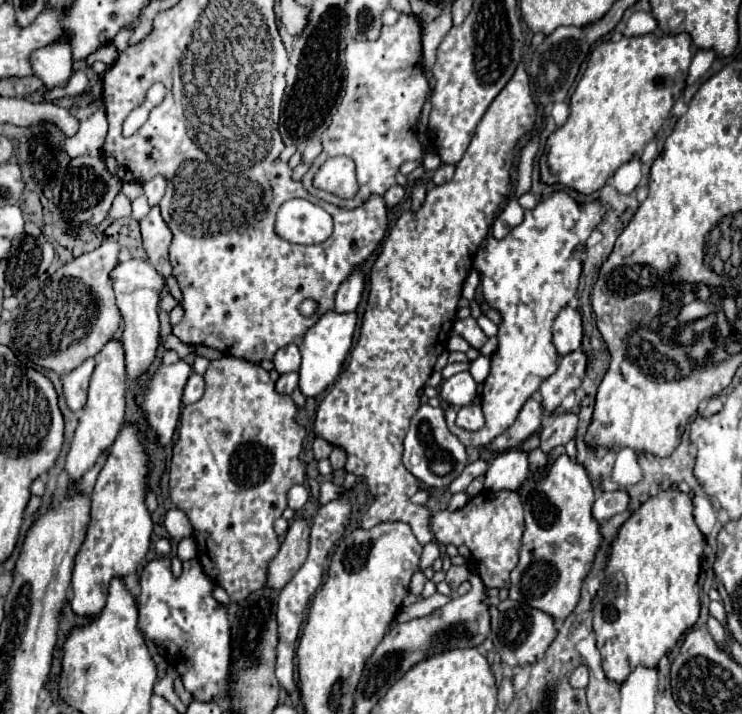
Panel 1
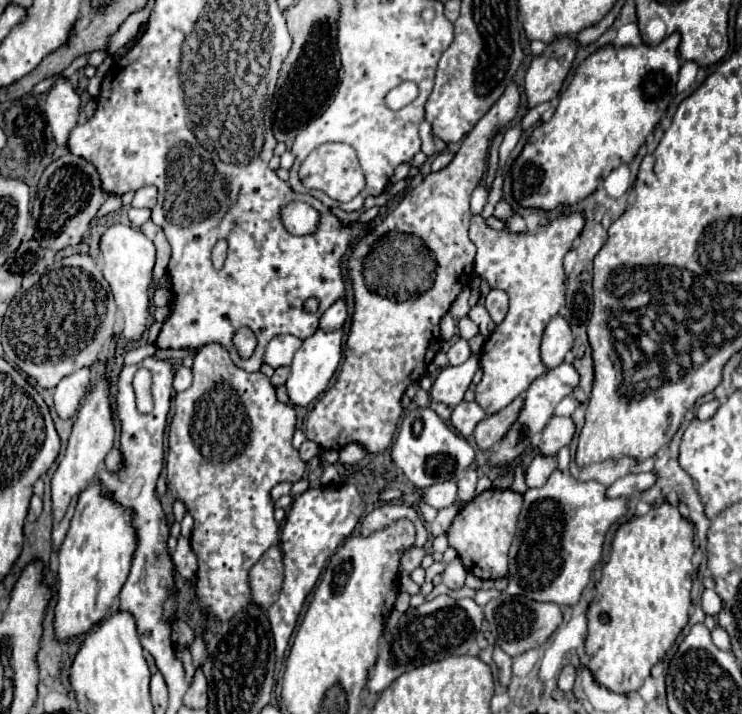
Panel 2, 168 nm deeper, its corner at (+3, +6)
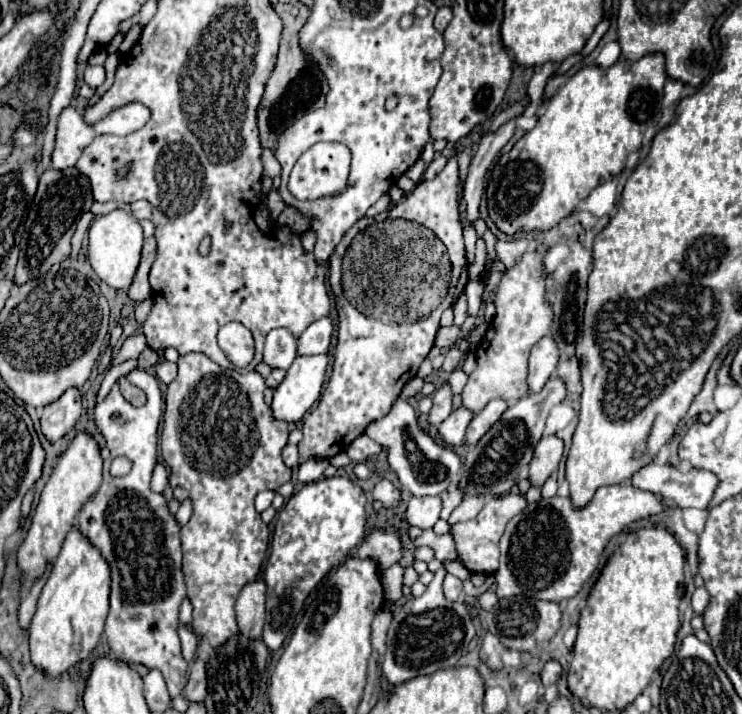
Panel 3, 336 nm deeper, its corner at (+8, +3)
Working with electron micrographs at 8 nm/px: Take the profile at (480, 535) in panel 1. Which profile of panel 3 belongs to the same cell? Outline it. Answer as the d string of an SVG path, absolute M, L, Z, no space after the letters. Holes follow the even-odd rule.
M507 494L503 498L491 498L473 520L459 522L453 526L453 538L455 538L457 550L459 550L461 562L469 572L493 574L499 568L499 540L505 532L507 522L515 514L519 514L525 506L527 506L527 502L521 494Z

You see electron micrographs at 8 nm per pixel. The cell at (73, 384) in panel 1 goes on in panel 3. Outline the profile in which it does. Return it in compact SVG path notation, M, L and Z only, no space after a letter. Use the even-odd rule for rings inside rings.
M69 388L57 402L43 408L41 414L41 432L49 442L57 442L65 434L69 434L77 420L81 418L81 392L77 388Z

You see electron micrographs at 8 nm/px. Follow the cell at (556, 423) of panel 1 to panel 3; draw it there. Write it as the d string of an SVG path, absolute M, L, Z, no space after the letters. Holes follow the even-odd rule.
M545 436L535 448L535 456L529 464L531 486L541 488L545 480L557 470L563 456L563 442L557 436Z

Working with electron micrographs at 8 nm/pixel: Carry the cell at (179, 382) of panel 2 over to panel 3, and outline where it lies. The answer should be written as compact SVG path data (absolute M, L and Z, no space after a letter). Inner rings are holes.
M161 360L161 362L157 362L157 366L155 366L155 374L157 374L157 378L159 378L161 382L169 384L169 382L177 376L177 364L167 362L167 360Z

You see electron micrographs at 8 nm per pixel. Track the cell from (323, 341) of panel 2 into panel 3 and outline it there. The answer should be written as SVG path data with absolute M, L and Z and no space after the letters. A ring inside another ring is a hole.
M327 354L297 356L285 380L275 388L273 416L283 422L299 422L321 396L327 368Z

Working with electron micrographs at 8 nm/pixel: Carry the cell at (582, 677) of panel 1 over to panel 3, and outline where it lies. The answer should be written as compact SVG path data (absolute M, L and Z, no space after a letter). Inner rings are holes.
M555 660L545 662L545 666L541 670L541 682L545 686L549 686L549 684L555 684L559 680L559 676L561 676L561 664L555 662Z

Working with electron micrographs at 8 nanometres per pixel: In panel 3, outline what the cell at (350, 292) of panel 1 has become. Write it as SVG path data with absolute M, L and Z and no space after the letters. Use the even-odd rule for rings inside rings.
M321 318L313 322L299 338L297 338L297 354L323 354L331 342L333 324L329 318Z

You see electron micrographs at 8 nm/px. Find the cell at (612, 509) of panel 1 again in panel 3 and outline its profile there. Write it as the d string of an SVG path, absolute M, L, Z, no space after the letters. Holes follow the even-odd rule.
M655 462L641 468L631 482L641 490L651 490L667 500L673 500L679 508L699 510L709 508L713 492L719 486L719 478L707 470L691 468L681 472L673 466L659 466Z

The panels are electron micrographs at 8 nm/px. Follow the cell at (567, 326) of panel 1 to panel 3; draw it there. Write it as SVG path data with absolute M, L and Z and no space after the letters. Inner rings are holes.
M543 336L531 348L531 356L529 356L529 376L527 376L529 394L537 394L545 386L545 382L555 372L557 360L559 360L559 350L557 350L553 338Z

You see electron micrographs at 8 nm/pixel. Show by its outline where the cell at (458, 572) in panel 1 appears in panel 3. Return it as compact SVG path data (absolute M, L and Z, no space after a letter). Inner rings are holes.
M447 574L445 580L443 580L443 594L449 602L457 602L461 600L461 594L463 594L463 582L453 576L453 574Z

